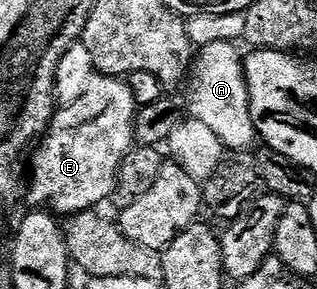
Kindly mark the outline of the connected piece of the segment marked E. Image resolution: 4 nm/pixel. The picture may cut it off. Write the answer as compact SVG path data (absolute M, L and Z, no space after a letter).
M92 77L85 95L77 103L62 106L34 146L29 161L31 190L27 193L35 204L32 206L46 207L55 215L74 215L94 210L103 200L106 202L119 180L122 161L133 148L136 112L133 91L129 91L126 80Z

